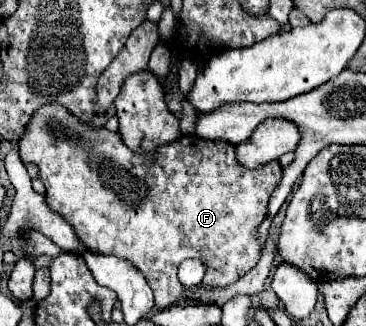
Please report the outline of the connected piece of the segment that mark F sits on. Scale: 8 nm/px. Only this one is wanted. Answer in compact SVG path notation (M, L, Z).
M43 106L37 110L19 140L19 154L25 164L35 162L39 166L49 208L73 226L77 238L89 252L119 256L143 272L155 294L155 310L193 302L191 294L195 288L183 286L177 278L183 260L195 258L203 262L205 276L199 286L205 288L225 288L259 262L263 250L257 238L259 226L267 218L267 202L281 182L281 166L277 160L251 170L237 162L233 144L203 140L195 134L159 146L153 156L145 152L135 154L123 144L119 132L109 132L107 128L93 130L63 106Z

